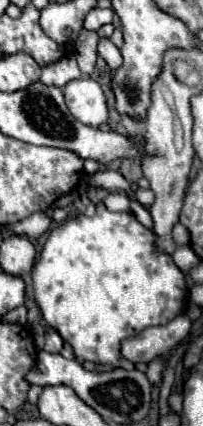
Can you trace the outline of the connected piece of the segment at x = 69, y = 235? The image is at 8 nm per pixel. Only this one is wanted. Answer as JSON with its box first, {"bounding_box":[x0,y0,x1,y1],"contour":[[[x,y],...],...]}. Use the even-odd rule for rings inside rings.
{"bounding_box":[33,203,185,369],"contour":[[[99,203],[93,217],[77,215],[49,233],[33,267],[33,289],[43,319],[73,347],[79,363],[93,361],[97,365],[109,363],[113,367],[133,369],[133,363],[121,357],[121,341],[141,333],[145,327],[165,325],[183,313],[185,277],[173,265],[169,255],[155,251],[153,233],[143,227],[131,211],[111,213]]]}

